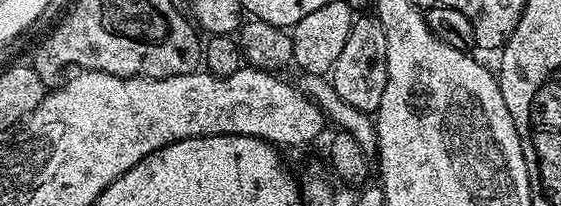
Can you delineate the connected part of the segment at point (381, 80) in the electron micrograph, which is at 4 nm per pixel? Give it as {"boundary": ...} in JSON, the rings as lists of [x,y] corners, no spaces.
{"boundary":[[[377,16],[355,17],[352,32],[348,32],[348,41],[334,65],[332,81],[340,100],[352,104],[352,108],[377,111],[384,96],[384,84],[388,84],[388,40]]]}

